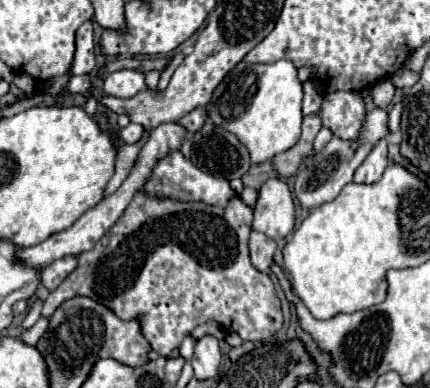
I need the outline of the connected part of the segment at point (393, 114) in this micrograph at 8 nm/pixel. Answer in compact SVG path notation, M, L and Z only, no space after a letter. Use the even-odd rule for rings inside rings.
M394 105L390 111L388 111L388 129L390 133L398 133L400 131L400 113L402 113L402 105Z

